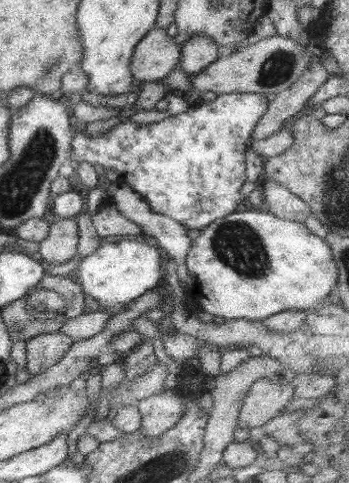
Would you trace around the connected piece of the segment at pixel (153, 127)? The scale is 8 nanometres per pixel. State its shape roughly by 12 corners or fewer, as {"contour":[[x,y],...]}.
{"contour":[[271,97],[214,101],[98,138],[155,213],[202,230],[244,207],[245,153]]}

